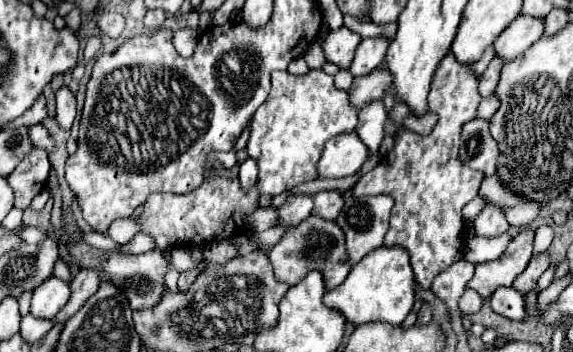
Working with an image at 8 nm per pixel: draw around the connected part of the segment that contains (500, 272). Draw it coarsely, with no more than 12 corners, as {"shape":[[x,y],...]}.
{"shape":[[521,230],[501,258],[477,264],[469,288],[489,300],[511,286],[533,252],[533,230]]}

